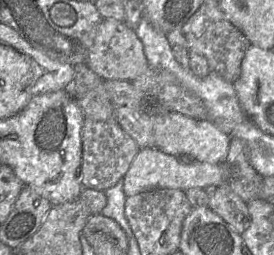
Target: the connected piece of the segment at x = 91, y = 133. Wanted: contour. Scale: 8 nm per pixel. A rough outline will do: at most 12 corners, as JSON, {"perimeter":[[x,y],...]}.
{"perimeter":[[85,118],[82,188],[104,192],[141,150],[116,121]]}

